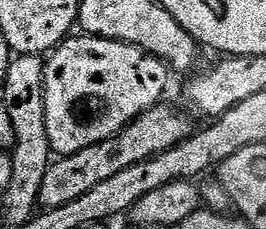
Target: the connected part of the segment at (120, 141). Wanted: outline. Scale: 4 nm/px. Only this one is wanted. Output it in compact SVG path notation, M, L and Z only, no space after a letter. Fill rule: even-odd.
M160 104L126 126L116 138L105 140L101 144L93 144L76 154L59 156L52 161L45 172L45 184L41 184L40 203L46 209L61 208L61 204L69 204L69 200L77 200L77 196L85 196L89 188L97 188L101 180L109 180L109 176L117 176L125 168L133 164L141 164L141 160L149 160L177 144L181 144L193 132L193 125L179 110L168 104Z

